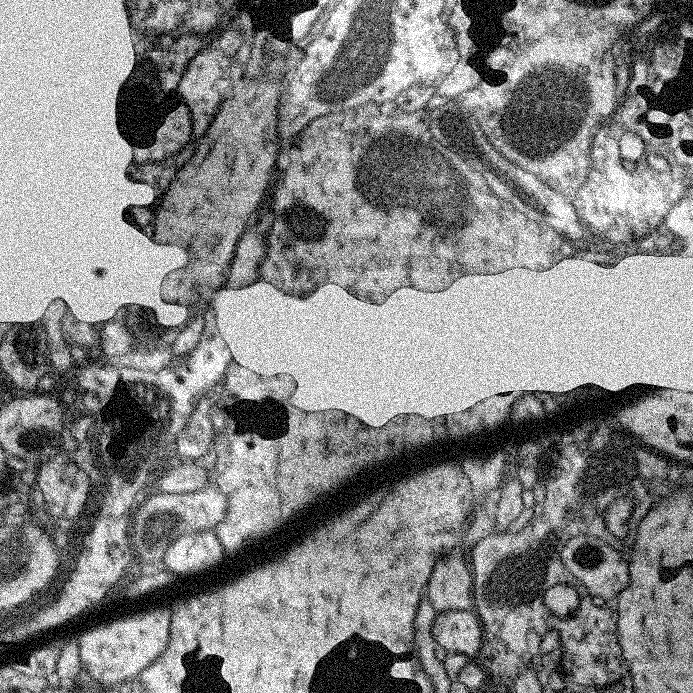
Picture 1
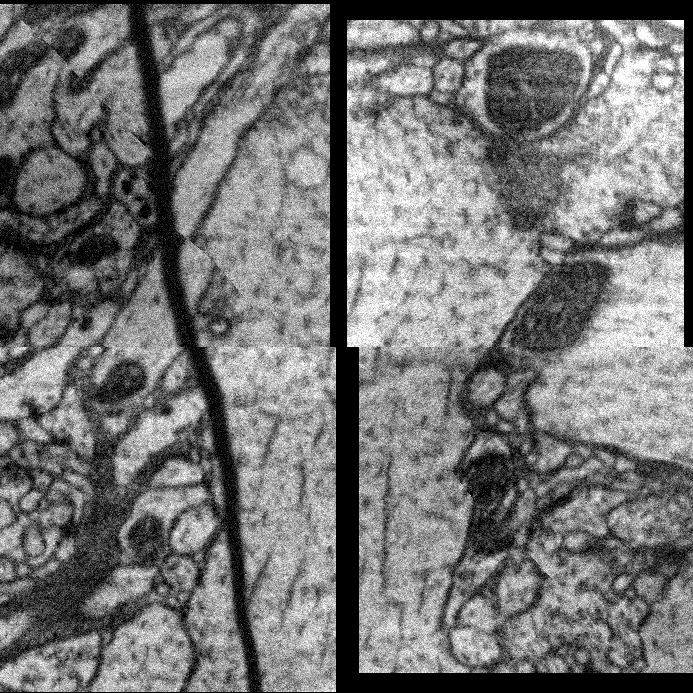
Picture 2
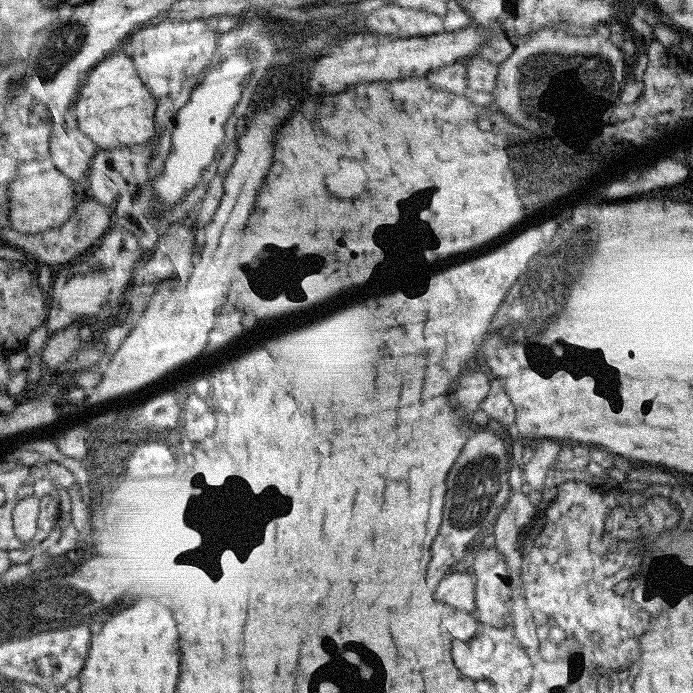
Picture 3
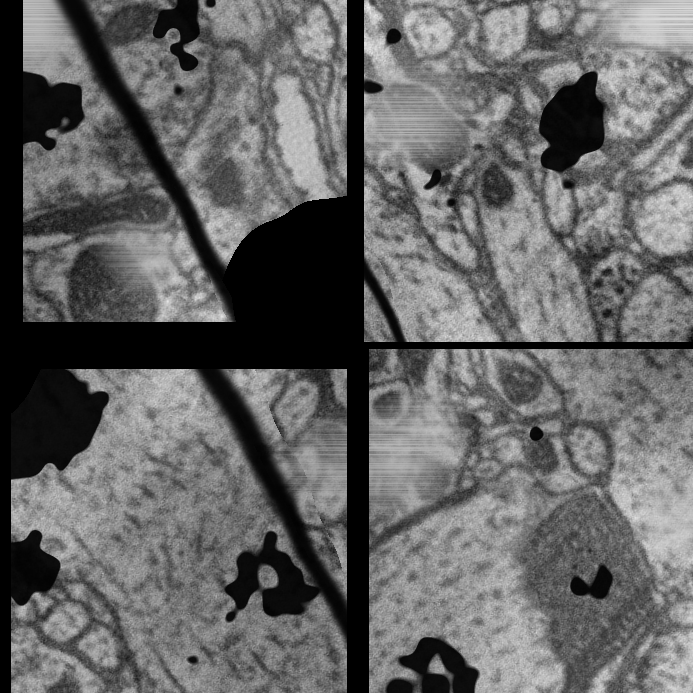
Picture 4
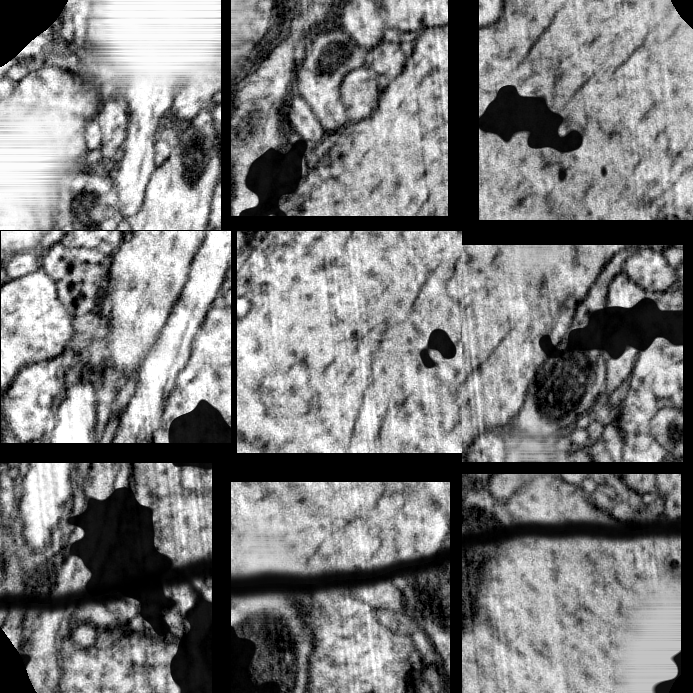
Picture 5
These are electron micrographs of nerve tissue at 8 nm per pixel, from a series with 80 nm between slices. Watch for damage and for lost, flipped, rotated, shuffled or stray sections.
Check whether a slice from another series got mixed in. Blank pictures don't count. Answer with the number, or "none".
none

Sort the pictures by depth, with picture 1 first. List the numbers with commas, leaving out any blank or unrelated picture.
1, 4, 5, 2, 3

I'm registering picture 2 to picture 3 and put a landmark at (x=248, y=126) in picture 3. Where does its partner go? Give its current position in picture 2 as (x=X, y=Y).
(x=206, y=125)

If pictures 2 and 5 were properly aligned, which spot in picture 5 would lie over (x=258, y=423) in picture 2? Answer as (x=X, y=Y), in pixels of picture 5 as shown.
(x=358, y=253)

